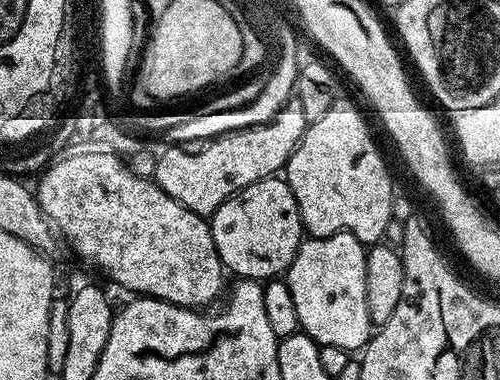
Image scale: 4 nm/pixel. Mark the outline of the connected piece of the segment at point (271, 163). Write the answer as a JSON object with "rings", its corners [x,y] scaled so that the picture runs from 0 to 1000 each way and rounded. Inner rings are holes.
{"rings":[[[584,258],[550,313],[432,358],[428,368],[392,387],[398,389],[392,400],[380,400],[374,384],[330,387],[328,400],[316,403],[306,471],[330,511],[338,511],[338,521],[362,532],[362,542],[386,553],[386,563],[420,574],[458,518],[474,513],[490,489],[564,455],[616,324],[602,289],[602,268]]]}

